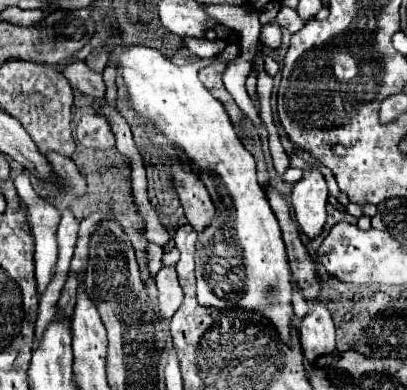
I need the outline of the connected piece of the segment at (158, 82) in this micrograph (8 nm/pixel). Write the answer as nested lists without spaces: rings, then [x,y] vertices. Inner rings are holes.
[[[229,43],[225,50],[218,56],[202,58],[194,65],[176,65],[170,59],[166,59],[160,51],[140,47],[140,45],[118,45],[112,49],[110,61],[118,63],[118,71],[124,75],[124,81],[130,91],[130,103],[132,109],[150,119],[152,123],[170,143],[178,143],[178,147],[184,151],[184,159],[188,161],[190,169],[194,169],[202,183],[208,187],[214,207],[216,207],[216,219],[204,233],[198,233],[198,245],[196,245],[196,285],[198,285],[198,303],[204,307],[216,307],[220,311],[224,309],[246,309],[254,311],[262,317],[266,317],[282,341],[290,345],[290,321],[294,317],[292,311],[292,275],[288,267],[288,257],[282,241],[282,233],[278,227],[278,221],[266,201],[266,193],[262,191],[260,183],[256,181],[256,165],[254,157],[244,149],[240,137],[236,135],[230,117],[224,109],[224,105],[212,97],[212,93],[200,83],[198,71],[216,62],[230,62],[239,54],[239,47],[235,43]]]

